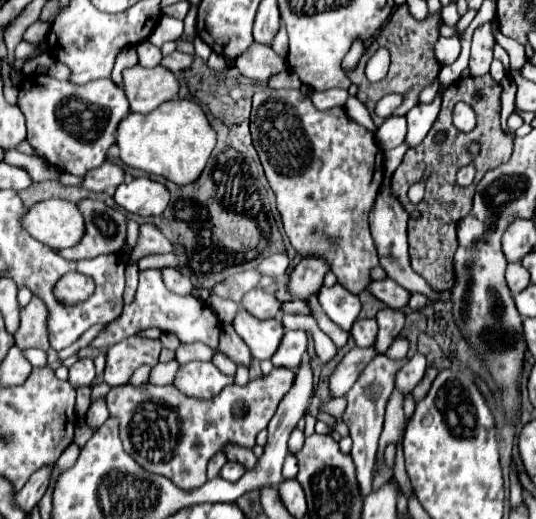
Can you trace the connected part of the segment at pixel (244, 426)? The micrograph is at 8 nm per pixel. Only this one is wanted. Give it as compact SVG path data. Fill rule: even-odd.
M274 367L272 373L248 381L244 387L228 385L212 399L184 395L176 385L132 385L124 383L108 391L106 407L110 417L118 419L124 451L146 471L174 481L180 489L196 489L206 481L206 465L214 453L228 441L252 449L256 433L266 429L278 403L294 385L296 371ZM168 441L168 455L166 455Z

